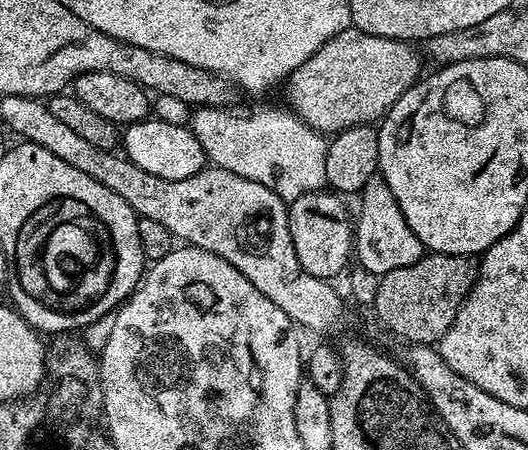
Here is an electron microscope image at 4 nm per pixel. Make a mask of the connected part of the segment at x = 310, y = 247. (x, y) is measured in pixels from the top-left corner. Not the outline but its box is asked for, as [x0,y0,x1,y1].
[288,192,355,280]

